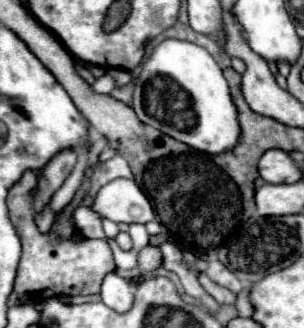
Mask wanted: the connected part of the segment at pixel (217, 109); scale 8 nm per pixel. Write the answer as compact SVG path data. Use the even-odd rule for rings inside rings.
M166 39L154 49L136 79L132 109L142 123L202 153L226 153L240 141L238 111L222 69L206 49L190 41Z

